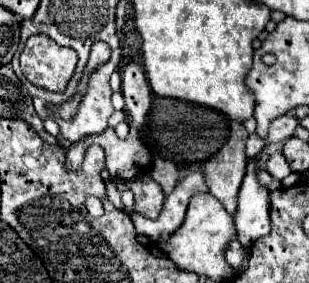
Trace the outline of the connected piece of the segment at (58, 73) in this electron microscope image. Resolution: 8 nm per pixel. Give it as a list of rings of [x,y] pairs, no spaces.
[[[29,37],[21,51],[21,71],[37,87],[49,91],[65,91],[75,71],[77,53],[57,45],[51,37]]]

